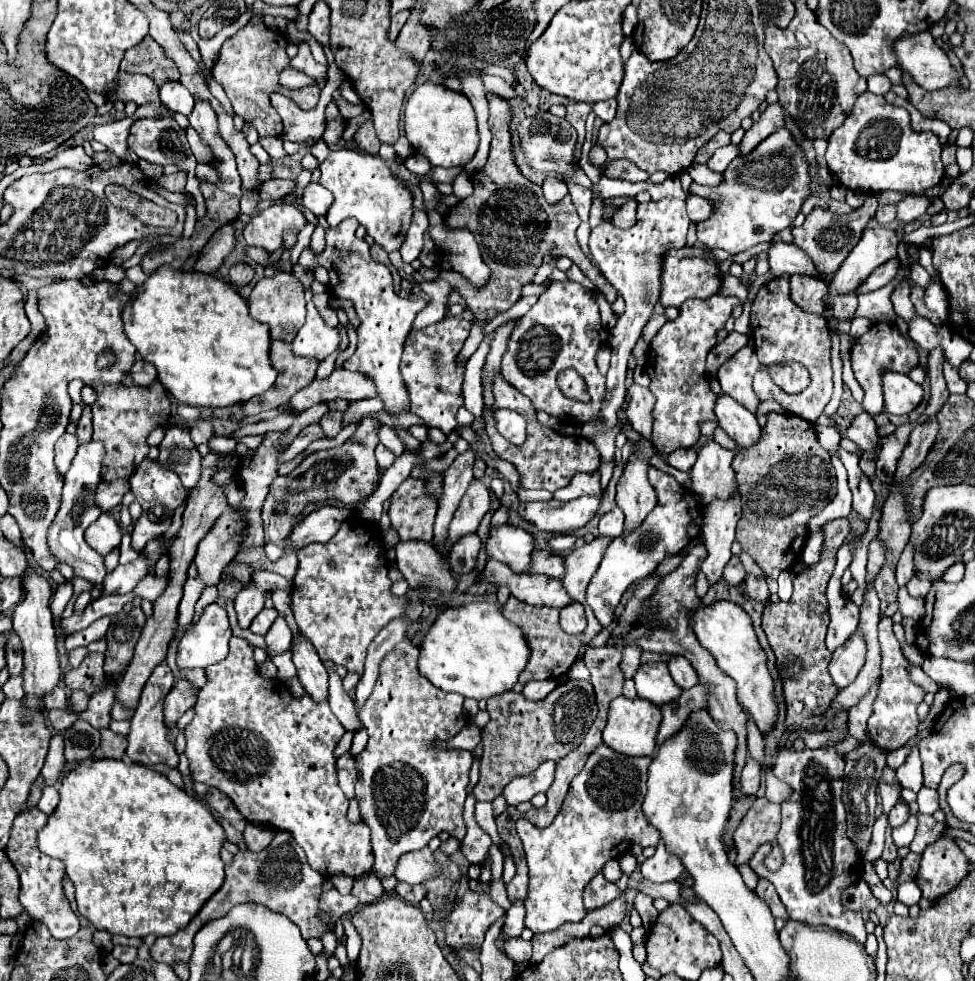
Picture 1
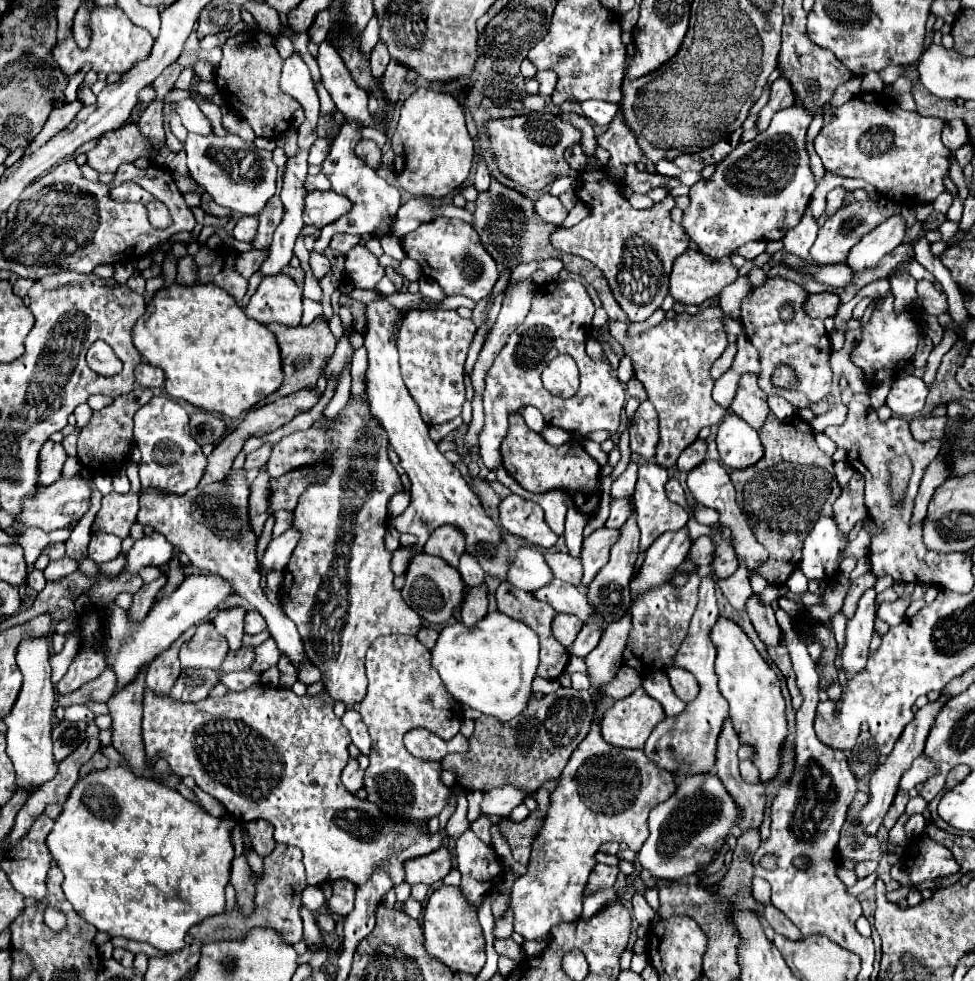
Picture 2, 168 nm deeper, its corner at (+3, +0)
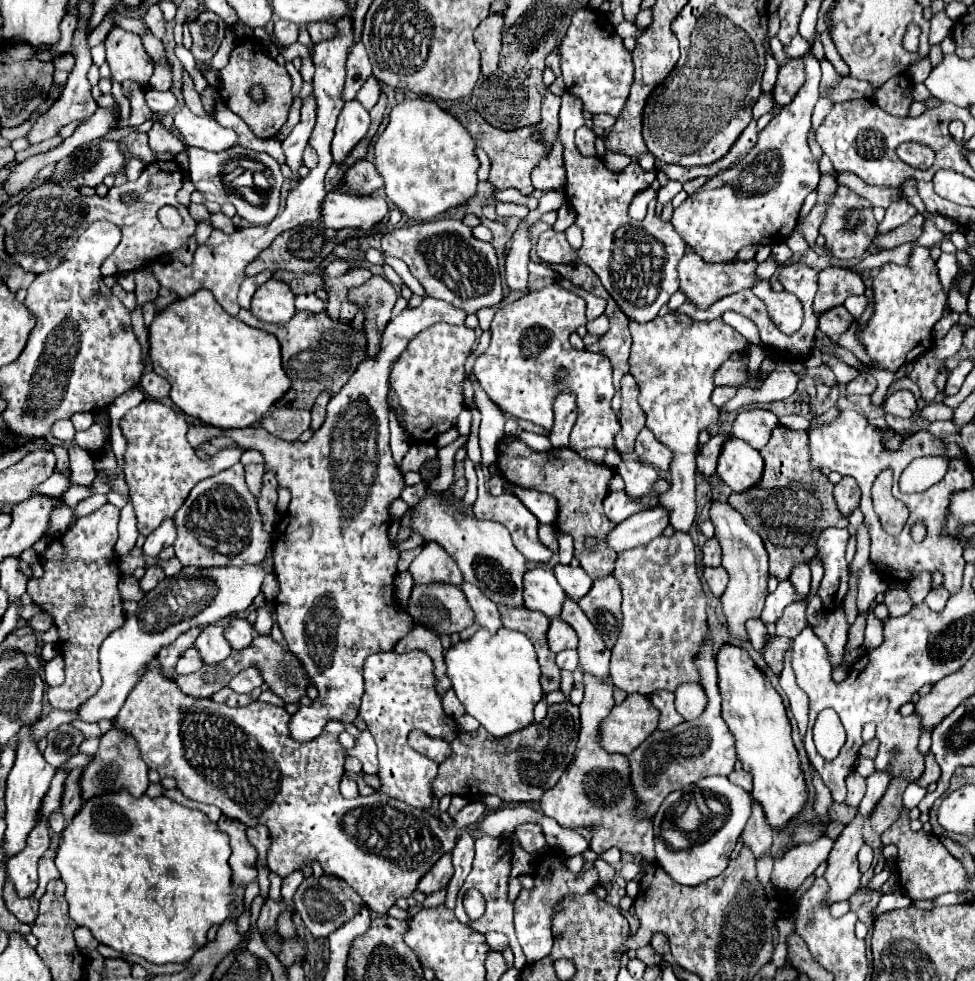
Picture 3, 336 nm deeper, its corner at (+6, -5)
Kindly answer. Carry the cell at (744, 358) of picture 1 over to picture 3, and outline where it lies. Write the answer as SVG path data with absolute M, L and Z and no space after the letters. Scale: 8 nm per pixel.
M742 410L734 420L732 436L744 440L756 450L762 450L776 424L778 418L770 410Z

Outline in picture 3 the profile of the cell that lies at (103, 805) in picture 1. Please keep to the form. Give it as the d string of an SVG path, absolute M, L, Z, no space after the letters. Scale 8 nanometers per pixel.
M118 792L84 802L62 834L56 868L66 884L70 918L78 926L90 928L100 944L120 954L140 956L152 964L168 964L188 962L196 950L206 946L210 926L236 920L246 910L244 898L238 898L238 890L232 886L228 858L228 836L200 810L184 808L166 796L148 798L144 794L134 798L128 792Z

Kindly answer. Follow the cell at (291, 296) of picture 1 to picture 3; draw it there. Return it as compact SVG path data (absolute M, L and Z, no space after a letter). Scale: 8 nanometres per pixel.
M270 278L252 298L252 314L258 320L284 324L294 316L294 294L286 282Z

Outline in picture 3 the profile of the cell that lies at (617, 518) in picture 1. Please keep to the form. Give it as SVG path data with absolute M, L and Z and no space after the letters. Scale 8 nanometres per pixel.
M624 490L618 492L610 492L604 498L604 514L614 522L620 524L622 520L630 518L636 512L642 512L644 504L636 504L636 500L632 500Z

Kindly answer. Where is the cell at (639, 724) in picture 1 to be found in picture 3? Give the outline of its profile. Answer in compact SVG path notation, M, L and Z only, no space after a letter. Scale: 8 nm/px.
M630 694L622 704L614 706L602 722L600 744L606 752L634 752L658 726L658 710L644 696Z

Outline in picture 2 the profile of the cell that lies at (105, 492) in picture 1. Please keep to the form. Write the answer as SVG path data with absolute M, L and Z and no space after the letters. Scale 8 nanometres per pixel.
M59 479L49 487L43 487L37 495L33 495L31 499L27 499L23 503L23 513L21 513L21 523L25 527L41 527L43 531L53 531L59 527L67 527L73 521L79 521L87 509L89 509L89 501L91 501L91 487L85 481L79 479Z

